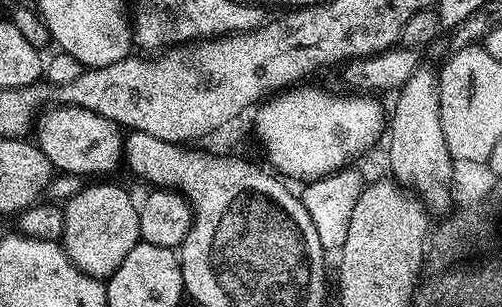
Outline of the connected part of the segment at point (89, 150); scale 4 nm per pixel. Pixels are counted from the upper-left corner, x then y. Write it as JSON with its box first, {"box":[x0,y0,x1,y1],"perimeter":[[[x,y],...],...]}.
{"box":[37,105,124,177],"perimeter":[[[57,105],[46,110],[38,118],[38,131],[37,146],[49,157],[56,172],[78,177],[107,177],[124,162],[124,128],[84,107]]]}

